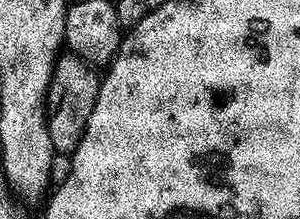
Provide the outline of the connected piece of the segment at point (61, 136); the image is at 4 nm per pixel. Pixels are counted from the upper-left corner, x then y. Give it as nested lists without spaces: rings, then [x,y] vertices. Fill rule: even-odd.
[[[65,53],[58,58],[45,94],[47,133],[56,154],[72,156],[87,129],[87,117],[91,117],[91,109],[95,109],[100,88],[98,72],[90,64],[84,63],[78,55]]]

